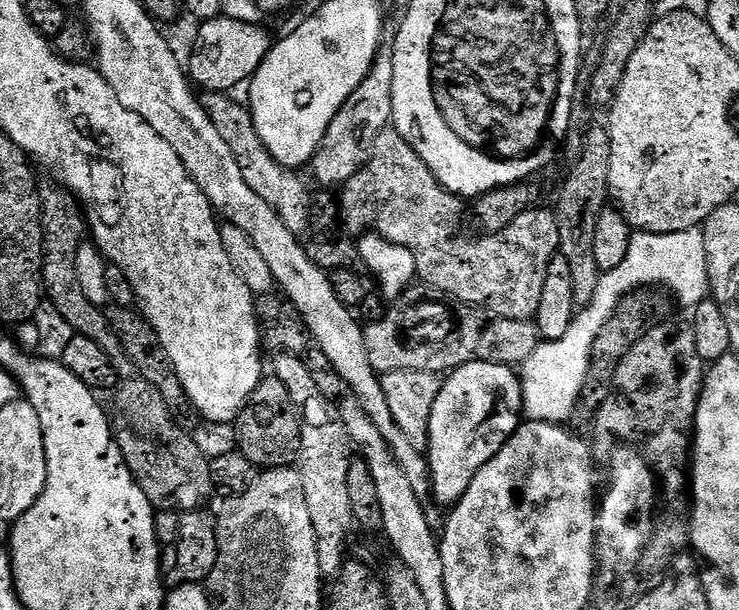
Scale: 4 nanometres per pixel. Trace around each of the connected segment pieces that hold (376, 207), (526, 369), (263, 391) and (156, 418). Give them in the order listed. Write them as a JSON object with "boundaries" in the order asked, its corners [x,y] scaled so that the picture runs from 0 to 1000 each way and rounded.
{"boundaries":[[[[533,213],[516,216],[514,225],[509,228],[507,239],[503,241],[503,257],[464,302],[459,315],[460,348],[457,346],[457,354],[463,362],[464,372],[470,375],[472,382],[482,380],[480,384],[493,384],[499,377],[506,377],[507,385],[522,390],[528,397],[533,397],[539,403],[555,410],[555,416],[560,416],[564,454],[567,454],[570,461],[574,457],[582,470],[591,472],[595,479],[602,479],[606,489],[624,498],[640,498],[644,505],[659,505],[668,518],[696,521],[697,525],[720,525],[721,520],[724,520],[725,510],[728,508],[728,495],[733,495],[733,469],[739,469],[739,443],[744,436],[747,421],[754,418],[758,403],[755,397],[755,364],[752,362],[751,346],[742,343],[740,348],[736,338],[727,338],[714,348],[701,351],[701,357],[696,357],[696,364],[685,377],[679,377],[678,380],[650,384],[645,385],[645,393],[637,393],[633,387],[617,387],[622,380],[622,359],[627,357],[628,348],[631,354],[629,330],[624,326],[624,323],[616,321],[613,315],[604,313],[587,292],[587,285],[579,277],[576,266],[571,266],[571,259],[566,259],[566,252],[552,238],[549,226],[544,226]]],[[[947,377],[934,380],[913,380],[912,384],[885,384],[884,380],[862,379],[853,397],[853,410],[847,410],[847,423],[831,443],[816,448],[809,462],[809,475],[798,489],[798,495],[789,500],[774,521],[771,541],[760,548],[760,554],[754,557],[736,557],[712,587],[712,593],[702,605],[704,638],[709,666],[708,680],[716,690],[732,689],[740,695],[767,697],[769,687],[774,682],[774,674],[779,669],[779,661],[785,656],[785,648],[790,643],[790,628],[796,623],[796,608],[804,603],[801,587],[801,569],[809,554],[809,548],[825,528],[825,521],[834,513],[834,505],[839,500],[846,485],[859,480],[859,472],[871,472],[876,466],[894,466],[899,472],[915,479],[915,485],[931,503],[931,508],[940,507],[942,500],[953,493],[959,484],[961,467],[958,462],[958,431],[955,430],[955,403],[953,402],[953,382]]],[[[359,615],[317,690],[318,733],[333,751],[338,751],[349,770],[396,766],[406,746],[407,693],[409,682],[392,652],[392,639],[382,633],[375,616]]],[[[62,305],[54,308],[54,362],[57,364],[57,384],[60,385],[60,457],[57,461],[58,477],[62,480],[62,492],[72,498],[76,503],[76,511],[83,518],[84,523],[88,525],[89,530],[97,536],[96,543],[106,551],[115,551],[116,554],[122,554],[127,561],[133,561],[133,567],[138,567],[138,574],[143,574],[143,580],[154,592],[154,610],[158,618],[162,616],[168,625],[162,630],[162,638],[157,643],[157,682],[150,684],[149,693],[154,703],[154,713],[157,718],[157,730],[162,734],[162,743],[165,744],[165,751],[171,757],[171,764],[176,770],[176,777],[184,787],[184,793],[192,803],[192,810],[198,810],[198,816],[202,823],[206,825],[207,834],[215,836],[217,839],[264,839],[267,836],[275,834],[277,831],[276,826],[280,823],[286,813],[290,813],[290,802],[287,797],[287,785],[284,784],[284,764],[281,762],[283,749],[280,746],[276,748],[276,741],[271,736],[271,728],[264,721],[263,716],[258,715],[254,708],[248,708],[246,703],[242,702],[240,684],[233,680],[231,672],[225,666],[225,659],[219,652],[219,646],[214,646],[214,639],[208,639],[208,633],[203,633],[203,626],[198,626],[191,616],[187,616],[179,603],[179,595],[172,590],[168,584],[168,575],[165,574],[165,567],[162,566],[162,557],[157,551],[157,546],[153,544],[150,531],[146,530],[146,520],[143,516],[142,507],[139,503],[131,502],[122,495],[122,489],[116,489],[116,482],[111,482],[111,469],[106,469],[106,449],[100,443],[100,430],[103,428],[103,416],[108,408],[110,400],[115,398],[116,393],[116,356],[114,352],[114,343],[108,339],[108,330],[103,326],[101,321],[97,320],[96,315],[89,308],[84,308],[80,305],[69,305],[70,308],[62,308]]]]}

